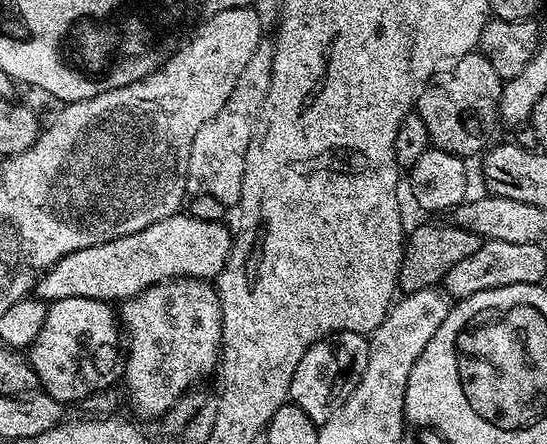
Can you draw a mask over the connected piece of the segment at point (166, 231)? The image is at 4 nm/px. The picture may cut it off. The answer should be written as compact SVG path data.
M188 214L168 216L135 234L67 254L67 258L48 268L37 281L36 295L46 302L63 298L124 302L165 280L212 281L220 276L233 248L234 233L225 226L219 220L203 222L202 218Z

